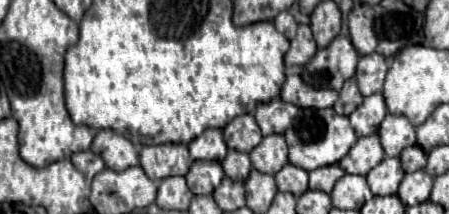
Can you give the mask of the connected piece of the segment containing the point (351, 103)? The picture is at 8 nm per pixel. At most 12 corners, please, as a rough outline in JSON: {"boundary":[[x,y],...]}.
{"boundary":[[349,78],[339,90],[333,109],[349,116],[361,104],[363,96],[357,80]]}

